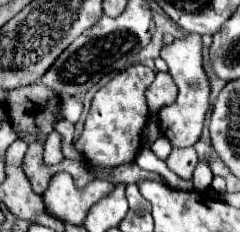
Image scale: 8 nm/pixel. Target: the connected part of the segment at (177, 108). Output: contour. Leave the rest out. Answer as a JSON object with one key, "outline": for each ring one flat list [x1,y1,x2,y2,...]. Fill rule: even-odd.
{"outline":[[190,33,184,39,174,39,174,43,164,45,160,51,160,57,168,65,168,73,172,75,172,79,178,85,176,103,162,107,158,113,160,131,170,141,172,147,192,147,202,133,202,123,204,123,204,115,208,111,208,101,210,101,208,99,210,85,208,85,208,77,206,77,204,67,202,67,202,48,200,37,196,33]]}

